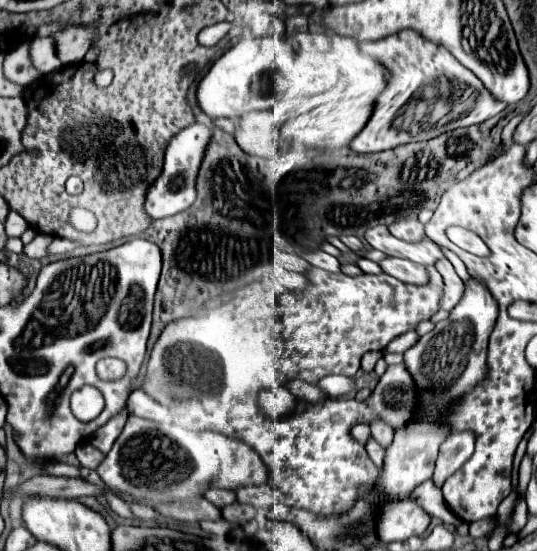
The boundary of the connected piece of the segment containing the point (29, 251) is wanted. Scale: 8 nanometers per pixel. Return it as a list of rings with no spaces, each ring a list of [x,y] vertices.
[[[38,234],[30,244],[24,246],[24,254],[28,258],[44,258],[46,256],[46,246],[52,242],[52,236],[48,234]]]

